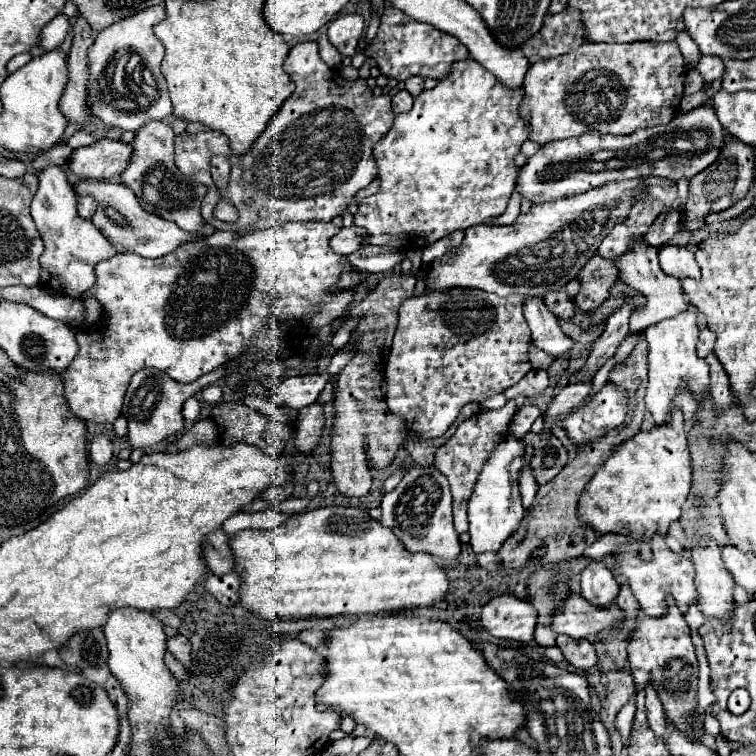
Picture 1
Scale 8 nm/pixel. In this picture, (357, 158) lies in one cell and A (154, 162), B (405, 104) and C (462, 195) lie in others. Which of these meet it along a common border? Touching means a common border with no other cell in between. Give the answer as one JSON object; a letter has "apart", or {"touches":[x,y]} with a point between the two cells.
{"A":{"touches":[195,181]},"B":{"touches":[392,107]},"C":{"touches":[377,143]}}

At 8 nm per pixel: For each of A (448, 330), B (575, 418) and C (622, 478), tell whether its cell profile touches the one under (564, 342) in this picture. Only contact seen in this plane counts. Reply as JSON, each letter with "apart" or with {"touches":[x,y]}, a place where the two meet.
{"A":{"touches":[526,321]},"B":"apart","C":"apart"}

